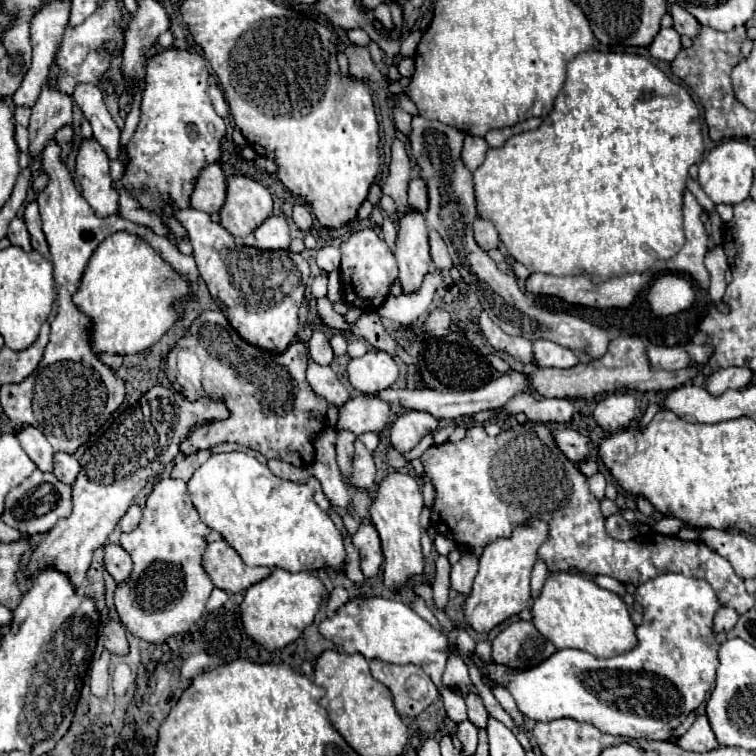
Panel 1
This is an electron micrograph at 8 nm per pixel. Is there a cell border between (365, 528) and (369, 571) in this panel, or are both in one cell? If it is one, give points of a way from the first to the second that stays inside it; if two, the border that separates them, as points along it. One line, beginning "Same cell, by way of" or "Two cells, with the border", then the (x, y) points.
Same cell, by way of (373, 544), (372, 557)

